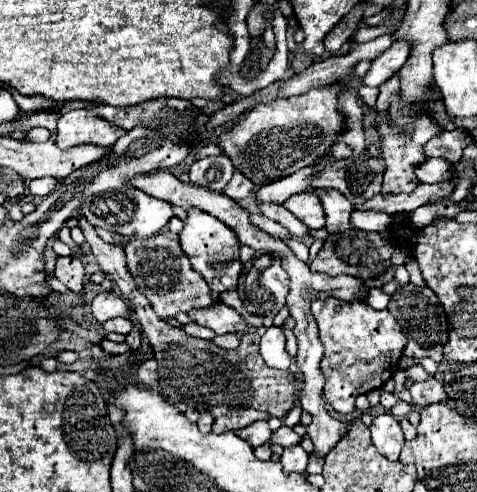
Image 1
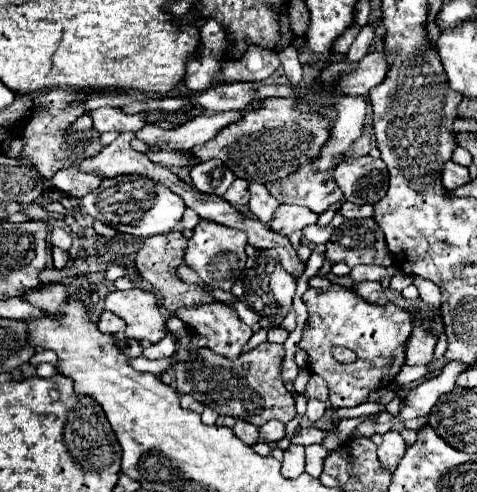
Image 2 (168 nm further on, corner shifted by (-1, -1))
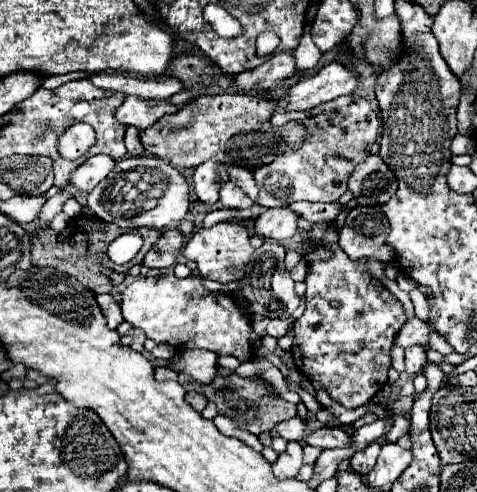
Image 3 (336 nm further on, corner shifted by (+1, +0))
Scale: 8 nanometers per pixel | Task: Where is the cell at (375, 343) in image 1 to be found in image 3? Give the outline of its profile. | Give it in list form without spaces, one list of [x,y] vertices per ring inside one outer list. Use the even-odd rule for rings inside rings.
[[[333,221],[315,223],[309,233],[305,233],[317,249],[307,255],[309,259],[309,273],[307,273],[307,293],[305,293],[305,313],[295,321],[293,331],[293,359],[297,369],[309,377],[311,381],[319,381],[331,399],[335,399],[345,409],[355,409],[371,401],[375,393],[383,389],[387,383],[387,371],[391,367],[391,347],[395,335],[407,321],[401,301],[397,301],[375,277],[365,271],[363,261],[351,261],[341,247],[337,245],[337,231],[333,229]]]

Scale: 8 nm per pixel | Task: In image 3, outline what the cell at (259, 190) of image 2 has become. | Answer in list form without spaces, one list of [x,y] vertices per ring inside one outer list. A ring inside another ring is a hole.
[[[229,167],[229,179],[235,181],[245,195],[249,195],[249,199],[253,199],[253,203],[257,203],[257,185],[253,179],[253,173],[245,167]]]

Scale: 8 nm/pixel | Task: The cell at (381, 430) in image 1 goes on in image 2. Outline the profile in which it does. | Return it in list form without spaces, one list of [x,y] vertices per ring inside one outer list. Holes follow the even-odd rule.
[[[391,430],[391,432],[383,434],[383,444],[381,444],[379,450],[377,450],[381,466],[383,466],[385,470],[393,472],[393,470],[399,466],[401,458],[405,456],[405,450],[407,450],[407,444],[405,444],[405,440],[401,438],[399,432]]]

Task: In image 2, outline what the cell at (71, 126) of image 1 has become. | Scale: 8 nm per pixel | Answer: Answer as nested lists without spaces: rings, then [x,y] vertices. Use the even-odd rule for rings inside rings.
[[[99,108],[91,112],[93,118],[93,128],[103,134],[103,132],[137,132],[147,124],[147,112],[139,114],[125,114],[121,108]]]

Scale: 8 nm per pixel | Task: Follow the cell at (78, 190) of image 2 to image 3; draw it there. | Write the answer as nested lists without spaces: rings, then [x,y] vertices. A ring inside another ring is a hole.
[[[95,155],[81,167],[77,167],[69,177],[69,187],[75,187],[77,191],[91,193],[115,167],[115,161],[105,155]]]

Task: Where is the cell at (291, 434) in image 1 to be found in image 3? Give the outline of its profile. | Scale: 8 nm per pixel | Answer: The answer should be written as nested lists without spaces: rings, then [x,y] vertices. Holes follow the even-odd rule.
[[[321,427],[321,429],[311,431],[303,441],[313,447],[333,449],[333,447],[349,445],[349,435],[341,427]]]

